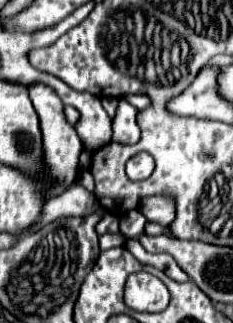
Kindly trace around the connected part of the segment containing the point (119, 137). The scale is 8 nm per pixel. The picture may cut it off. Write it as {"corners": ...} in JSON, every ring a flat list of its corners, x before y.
{"corners":[[120,102,118,104,118,112,112,124,112,142,118,144,136,144,140,140,140,128,136,124,136,108,130,106,128,102]]}

